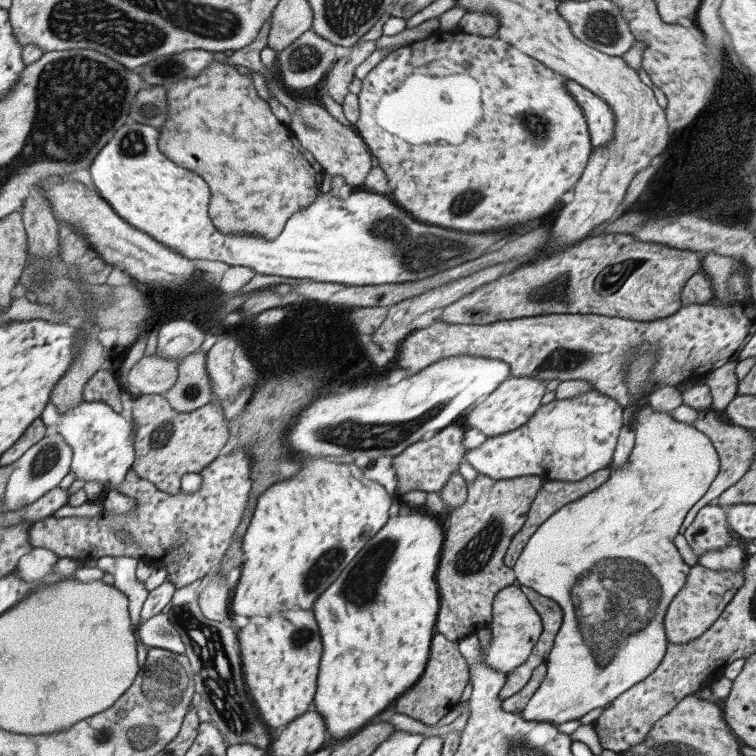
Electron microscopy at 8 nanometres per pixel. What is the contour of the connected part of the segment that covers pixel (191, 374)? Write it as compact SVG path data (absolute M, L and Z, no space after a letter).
M194 351L178 366L178 378L162 395L178 412L192 412L213 399L213 386L206 370L207 352Z

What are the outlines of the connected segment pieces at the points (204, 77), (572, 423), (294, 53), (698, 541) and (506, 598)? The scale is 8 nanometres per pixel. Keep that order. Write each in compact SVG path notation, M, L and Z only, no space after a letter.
M215 60L210 63L210 66L207 66L200 72L196 78L184 78L184 80L176 82L176 86L168 88L168 108L170 108L170 116L168 116L168 122L166 122L164 128L162 128L160 150L162 150L172 162L176 162L176 164L182 166L182 168L188 168L188 170L196 172L198 176L202 176L202 178L208 182L210 192L212 192L209 208L210 218L212 218L214 226L216 226L220 232L230 232L230 234L244 232L248 235L254 235L254 237L262 237L262 239L266 239L266 241L272 241L282 233L284 226L288 223L288 219L295 212L303 208L308 208L316 200L324 175L323 168L313 157L313 154L301 145L301 142L293 135L289 127L278 121L278 118L272 113L272 110L270 110L270 105L258 95L252 78L238 73L238 70L232 65L219 63Z
M596 390L573 396L572 398L554 399L542 405L516 430L487 437L477 448L467 452L465 459L484 476L494 480L513 479L521 476L541 476L548 481L577 481L589 474L609 468L617 447L620 431L624 426L624 407L613 398Z
M313 30L305 32L278 53L278 64L284 84L291 90L302 90L320 84L333 67L341 50Z
M707 505L697 512L683 535L699 557L706 551L721 549L733 541L728 527L726 508Z
M510 585L495 593L490 628L492 628L491 639L484 662L495 671L507 675L528 658L543 631L543 622L524 591L520 587Z

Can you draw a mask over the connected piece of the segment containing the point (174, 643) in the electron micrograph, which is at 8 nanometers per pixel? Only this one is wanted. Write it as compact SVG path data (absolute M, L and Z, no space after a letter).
M157 614L148 620L141 621L136 630L137 642L142 641L148 648L163 648L184 654L185 644L176 628L174 628L167 614Z

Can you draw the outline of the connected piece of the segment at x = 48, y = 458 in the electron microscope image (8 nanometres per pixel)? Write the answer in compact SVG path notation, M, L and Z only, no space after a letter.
M50 431L12 464L13 469L3 496L2 510L4 512L21 510L58 487L62 478L71 470L72 459L73 450L70 445L65 443L61 434Z

